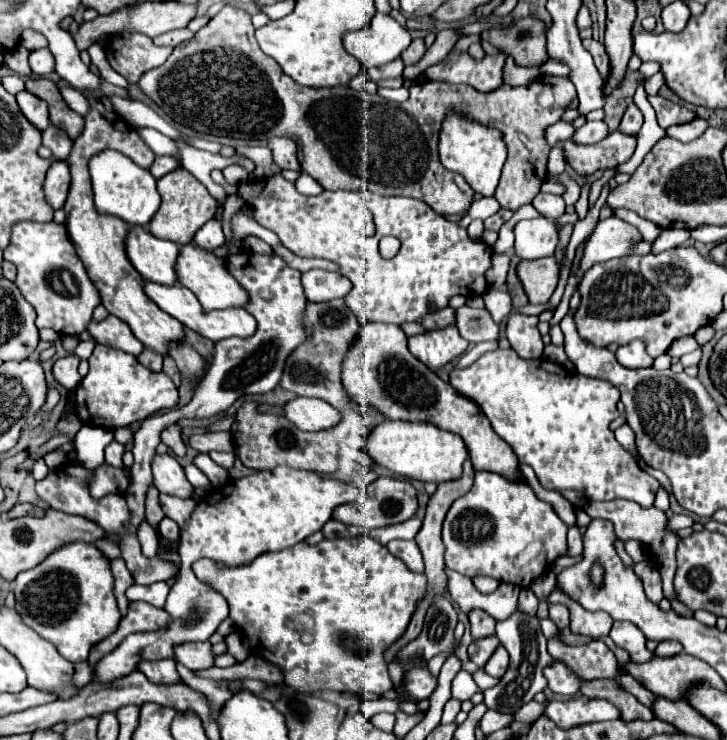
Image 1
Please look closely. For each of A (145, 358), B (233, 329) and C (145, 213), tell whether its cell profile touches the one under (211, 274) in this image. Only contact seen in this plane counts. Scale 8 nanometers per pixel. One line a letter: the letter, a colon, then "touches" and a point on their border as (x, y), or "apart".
A: apart
B: touches (200, 301)
C: apart

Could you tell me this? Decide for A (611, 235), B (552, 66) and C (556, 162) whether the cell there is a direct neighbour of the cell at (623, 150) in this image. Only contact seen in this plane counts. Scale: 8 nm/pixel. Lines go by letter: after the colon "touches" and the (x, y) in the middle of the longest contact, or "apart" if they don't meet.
A: apart
B: apart
C: touches (564, 153)

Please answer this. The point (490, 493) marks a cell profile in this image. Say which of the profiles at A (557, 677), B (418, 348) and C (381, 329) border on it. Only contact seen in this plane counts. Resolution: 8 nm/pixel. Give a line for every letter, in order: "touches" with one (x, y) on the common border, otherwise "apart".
A: apart
B: apart
C: touches (499, 475)

